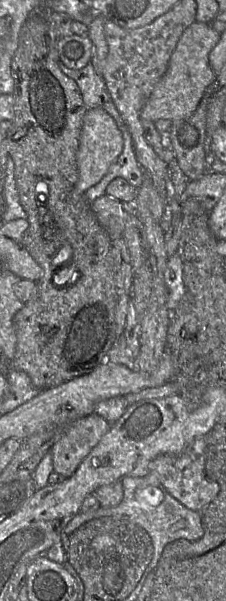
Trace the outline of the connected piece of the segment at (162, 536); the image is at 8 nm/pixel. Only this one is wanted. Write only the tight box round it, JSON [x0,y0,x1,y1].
[64,474,204,573]

